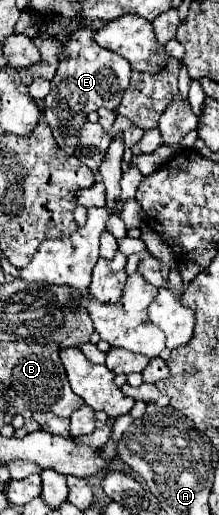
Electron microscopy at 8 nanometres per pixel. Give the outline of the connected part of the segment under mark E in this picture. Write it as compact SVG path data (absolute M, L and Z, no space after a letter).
M82 29L74 33L66 43L68 59L60 59L58 71L54 75L52 91L44 99L44 115L52 129L52 135L56 143L68 153L74 155L78 147L76 131L86 123L86 117L90 111L98 111L100 107L106 107L110 111L118 109L118 103L122 103L122 95L128 89L130 79L130 63L108 51L102 49L98 43L94 43L94 29Z

